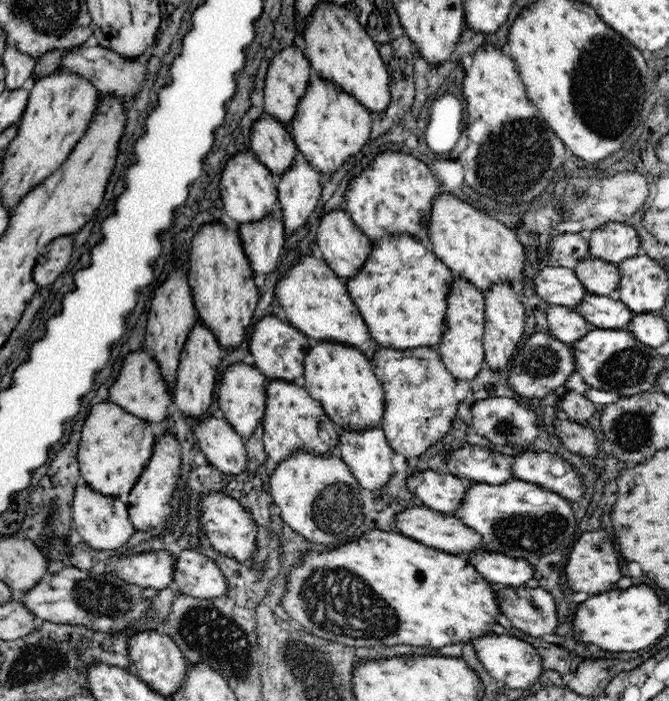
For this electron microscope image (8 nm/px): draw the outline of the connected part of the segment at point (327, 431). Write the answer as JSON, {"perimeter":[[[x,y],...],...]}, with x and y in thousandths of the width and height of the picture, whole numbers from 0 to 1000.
{"perimeter":[[[422,541],[401,544],[396,592],[393,593],[393,635],[401,653],[419,662],[445,643],[466,649],[507,650],[510,611],[493,599],[477,571],[469,571],[456,552]]]}

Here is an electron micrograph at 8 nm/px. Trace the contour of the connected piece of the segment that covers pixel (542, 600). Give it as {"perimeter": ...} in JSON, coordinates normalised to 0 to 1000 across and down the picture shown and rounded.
{"perimeter":[[[812,837],[753,839],[744,845],[750,876],[792,907],[831,904],[834,899],[834,866],[825,847]]]}

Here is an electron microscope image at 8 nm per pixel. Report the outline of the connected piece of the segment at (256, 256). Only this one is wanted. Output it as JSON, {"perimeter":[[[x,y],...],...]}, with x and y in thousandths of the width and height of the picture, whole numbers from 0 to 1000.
{"perimeter":[[[416,288],[408,301],[392,314],[360,320],[357,331],[362,355],[371,368],[377,392],[410,388],[426,347],[422,301]]]}

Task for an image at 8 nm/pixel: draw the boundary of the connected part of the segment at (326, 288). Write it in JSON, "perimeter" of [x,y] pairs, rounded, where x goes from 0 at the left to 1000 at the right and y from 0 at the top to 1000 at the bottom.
{"perimeter":[[[468,365],[448,368],[448,374],[433,382],[414,404],[413,424],[425,439],[433,462],[451,472],[468,489],[493,488],[523,492],[538,499],[555,518],[562,501],[571,496],[553,479],[553,472],[535,438],[520,418],[516,401],[496,387],[483,368]]]}

